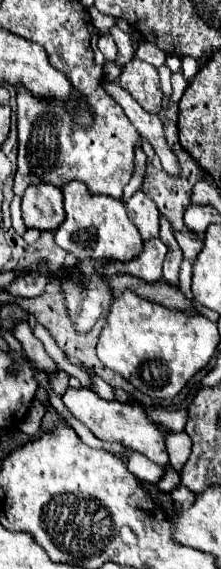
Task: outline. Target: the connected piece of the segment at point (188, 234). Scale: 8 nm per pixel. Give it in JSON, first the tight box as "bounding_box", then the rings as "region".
{"bounding_box":[174,229,204,261],"region":[[[186,229],[186,231],[176,231],[174,235],[176,235],[176,239],[178,239],[178,245],[180,245],[184,257],[186,257],[188,261],[194,261],[194,259],[198,257],[198,253],[202,251],[202,247],[204,247],[202,235],[198,235],[198,233],[194,233],[194,231],[188,231],[188,229]]]}

